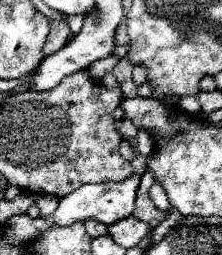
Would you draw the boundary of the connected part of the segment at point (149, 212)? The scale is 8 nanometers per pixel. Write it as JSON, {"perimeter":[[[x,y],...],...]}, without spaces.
{"perimeter":[[[147,170],[143,174],[139,190],[137,190],[137,200],[135,200],[135,212],[133,212],[133,216],[139,218],[139,220],[143,220],[143,222],[147,222],[147,224],[151,224],[151,226],[157,226],[159,222],[165,220],[167,214],[163,210],[159,210],[153,204],[151,196],[149,196],[149,188],[153,186],[153,182],[155,182],[155,176],[151,176],[151,170]]]}

